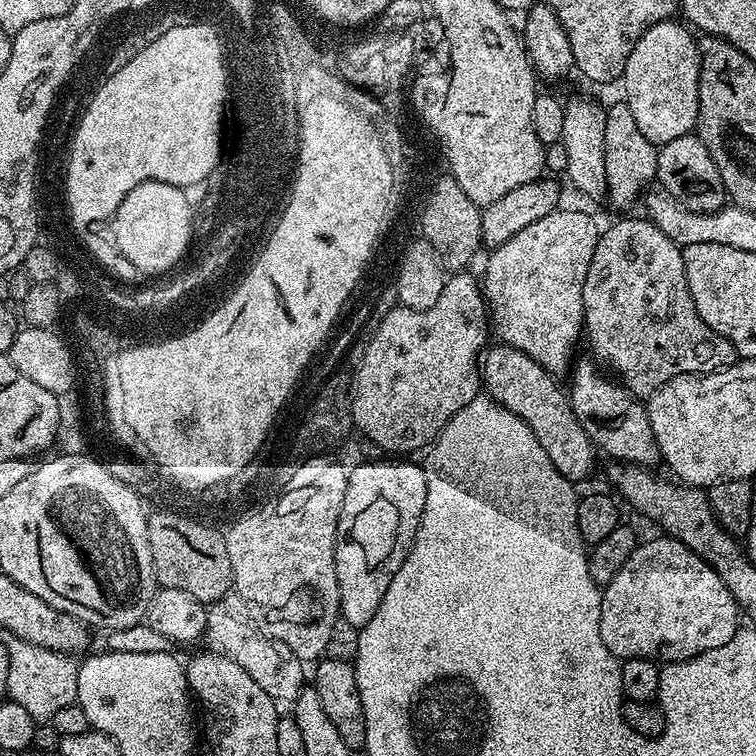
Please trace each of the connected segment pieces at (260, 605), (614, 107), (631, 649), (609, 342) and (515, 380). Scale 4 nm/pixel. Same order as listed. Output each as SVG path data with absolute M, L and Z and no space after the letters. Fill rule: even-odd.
M335 459L327 463L319 460L300 469L295 479L292 479L287 495L283 495L279 503L251 519L231 521L224 537L226 550L230 554L232 580L238 582L242 589L239 596L262 613L269 635L290 646L290 650L303 662L316 662L324 656L330 629L336 620L341 619L334 554L338 518L342 510L342 498L346 498L349 469L343 468L338 462Z
M627 102L619 103L607 105L604 114L606 182L608 183L606 200L609 200L616 208L628 208L636 199L636 203L641 199L642 193L649 187L647 184L656 180L658 148L642 135L642 130L638 130L634 113Z
M660 534L657 540L648 540L645 544L644 541L637 543L634 554L630 554L630 558L626 558L626 566L622 566L622 570L618 570L618 574L614 574L611 582L603 585L602 588L600 598L600 633L602 634L602 642L606 642L606 650L610 650L621 661L629 660L630 658L646 658L647 660L655 658L660 662L689 660L706 650L714 650L718 646L726 646L726 642L730 642L730 638L734 638L736 629L741 627L741 624L741 609L730 594L730 590L726 590L726 582L722 582L720 575L701 556L694 554L694 550L690 550L682 541L667 534Z
M643 215L640 216L628 216L625 220L610 225L608 229L605 227L599 233L594 256L586 273L585 286L582 287L582 302L584 303L583 327L586 329L586 340L588 336L589 342L592 343L593 353L591 352L591 355L601 365L607 366L609 364L616 371L617 377L615 376L615 379L627 388L633 396L647 398L653 396L666 382L670 382L670 378L678 378L682 374L703 376L705 372L719 372L720 369L727 368L729 364L735 364L738 357L734 346L730 342L726 342L726 338L722 338L722 334L714 334L714 330L710 330L710 326L706 326L706 322L702 322L702 318L694 306L694 298L690 298L690 286L686 282L686 266L684 265L684 253L681 245L675 244L670 238L666 238L666 234L662 234L662 230L658 230L658 226L653 220L649 220Z
M493 343L483 353L483 391L503 408L523 418L526 426L530 426L534 438L538 438L538 446L546 450L546 458L554 462L554 470L558 470L558 474L562 474L567 480L579 482L591 474L598 449L586 430L582 430L572 404L568 401L568 392L555 383L559 384L538 362L508 344Z

